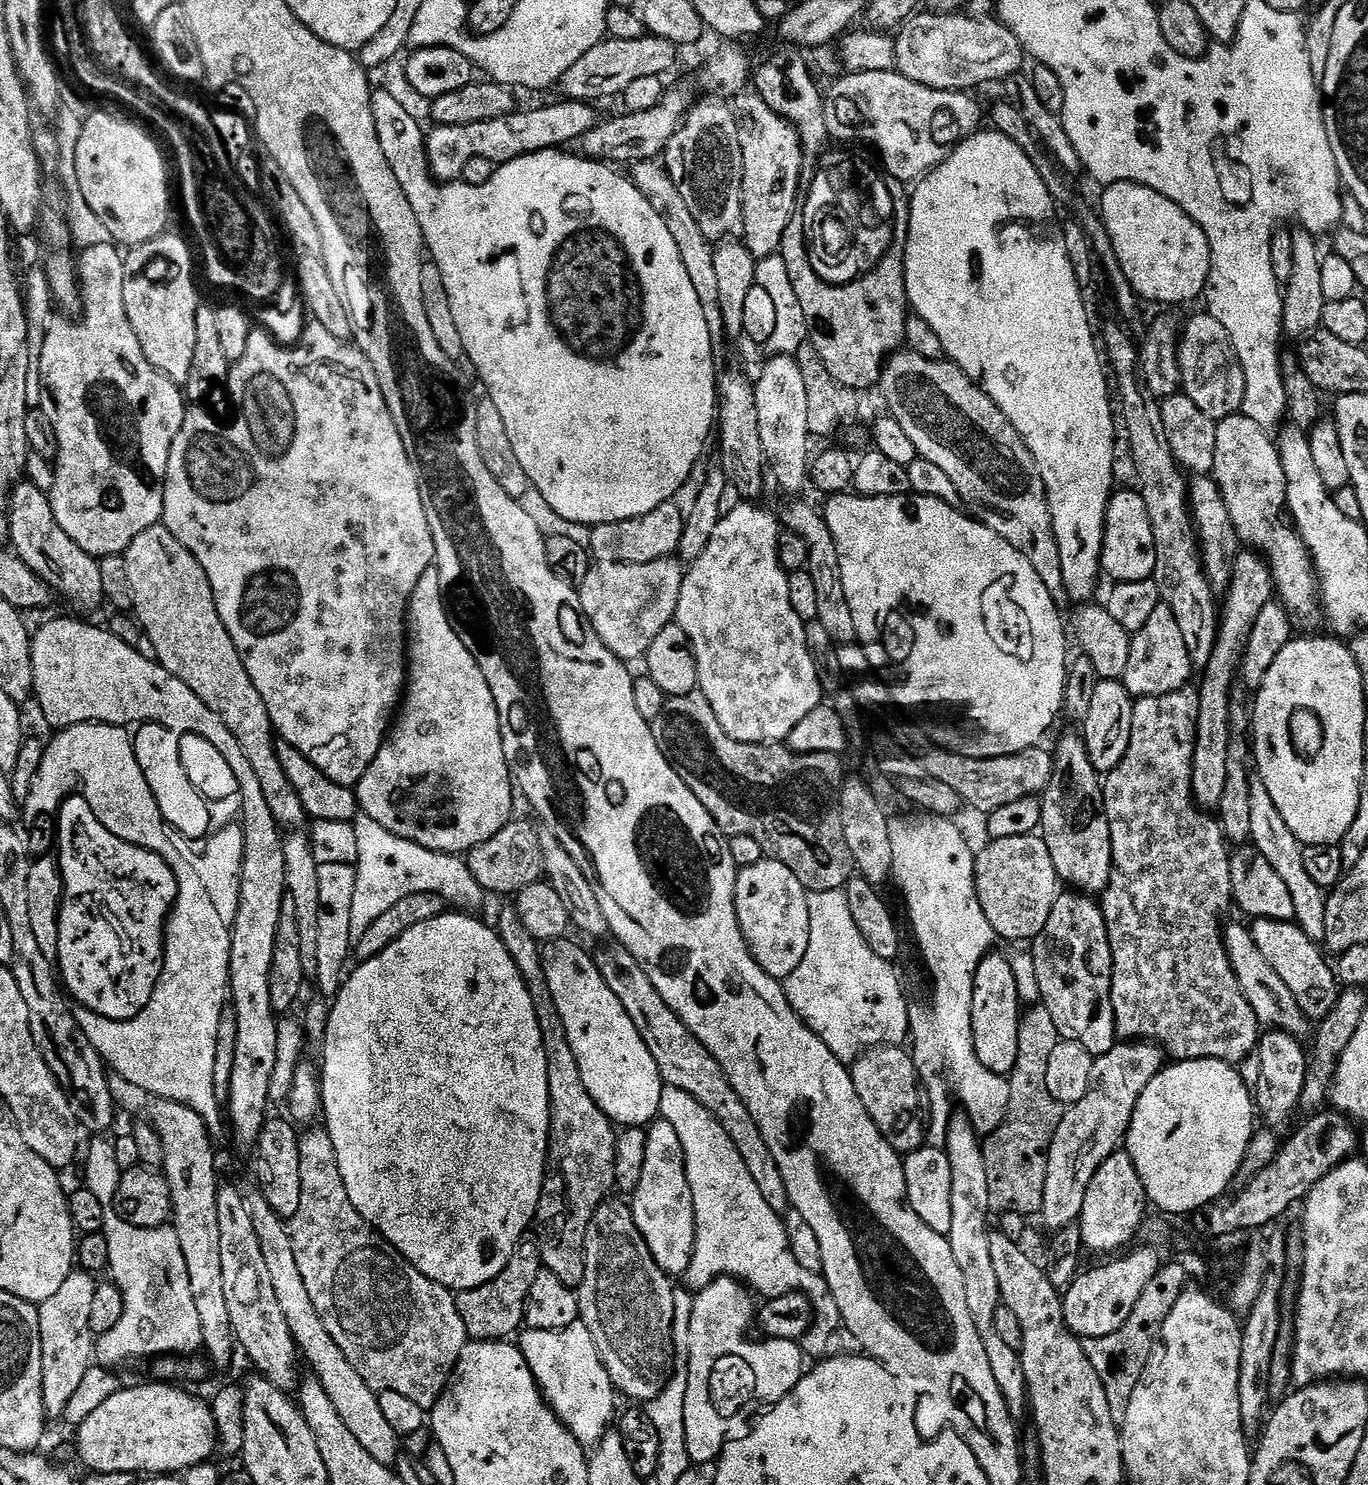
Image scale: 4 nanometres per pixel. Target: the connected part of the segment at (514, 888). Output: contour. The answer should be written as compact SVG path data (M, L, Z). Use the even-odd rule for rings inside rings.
M519 818L513 819L498 834L481 839L467 853L466 863L472 880L488 892L511 897L526 886L541 883L544 876L544 859L540 845L540 832L532 824Z

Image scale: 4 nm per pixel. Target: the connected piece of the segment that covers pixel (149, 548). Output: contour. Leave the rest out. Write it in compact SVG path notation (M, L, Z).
M163 523L150 526L150 530L142 530L142 534L138 534L130 542L130 546L122 555L126 562L129 592L133 598L131 611L146 640L152 643L151 651L155 659L163 668L170 670L170 674L186 682L186 686L190 686L190 690L194 690L194 694L198 694L198 698L202 698L202 702L206 702L206 706L210 706L210 710L214 710L214 714L218 714L218 718L226 722L230 734L238 738L238 746L242 746L242 754L250 758L250 766L254 766L254 774L258 774L264 789L269 793L276 792L276 800L274 796L272 804L276 823L281 826L302 825L300 823L306 820L306 813L298 794L290 786L276 758L274 729L270 722L270 714L258 690L254 690L254 682L250 682L250 674L246 674L246 666L242 666L242 658L218 614L218 606L214 602L214 590L210 590L206 570L198 566L194 554L190 554L190 550L186 550L186 546L182 546L182 542L178 542L178 538L174 538L174 534L170 534L170 530L165 528Z

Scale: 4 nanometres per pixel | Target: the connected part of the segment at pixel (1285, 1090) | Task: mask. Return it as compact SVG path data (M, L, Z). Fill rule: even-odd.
M1268 1030L1260 1037L1259 1044L1256 1045L1255 1055L1258 1058L1258 1063L1262 1065L1262 1071L1258 1077L1258 1086L1254 1089L1254 1108L1260 1116L1265 1120L1265 1125L1276 1126L1272 1124L1284 1124L1288 1120L1288 1115L1292 1111L1297 1111L1300 1105L1300 1098L1304 1083L1306 1082L1306 1074L1308 1073L1308 1061L1310 1059L1309 1053L1306 1051L1297 1037L1290 1035L1288 1032L1279 1030Z

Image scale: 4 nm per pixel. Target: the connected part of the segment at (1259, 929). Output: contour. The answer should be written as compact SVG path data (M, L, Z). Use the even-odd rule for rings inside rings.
M1253 919L1250 931L1254 946L1258 946L1262 958L1270 962L1274 974L1286 982L1286 987L1290 989L1290 994L1294 994L1294 1002L1298 1002L1302 1014L1312 1022L1324 1020L1340 997L1342 985L1330 960L1328 964L1329 957L1322 951L1321 945L1310 939L1294 922L1287 920Z

